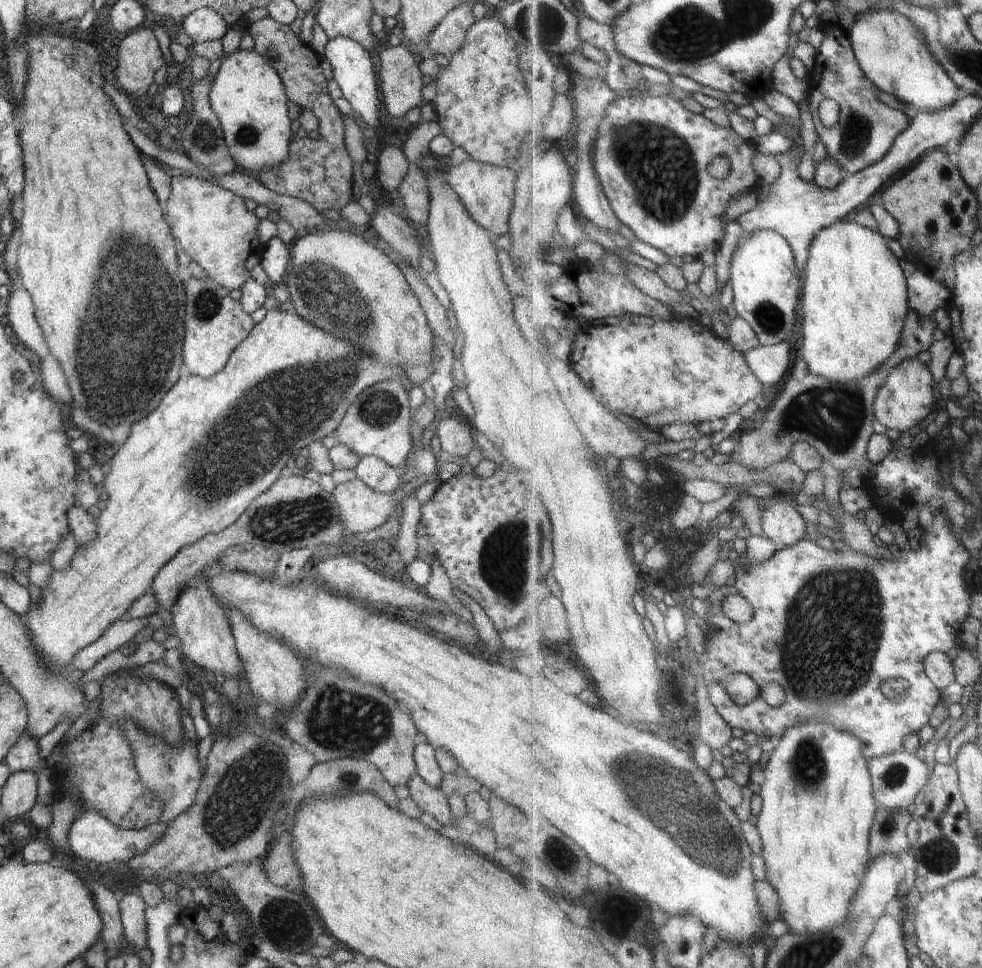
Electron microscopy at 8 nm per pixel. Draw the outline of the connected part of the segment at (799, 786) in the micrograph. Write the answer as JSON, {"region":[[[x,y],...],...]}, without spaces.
{"region":[[[816,721],[802,723],[784,736],[773,736],[771,742],[775,748],[762,768],[762,808],[756,824],[764,842],[761,856],[767,871],[766,879],[780,894],[782,918],[792,926],[792,932],[825,933],[836,924],[845,924],[870,868],[870,838],[878,812],[873,774],[866,762],[862,741],[837,726]]]}

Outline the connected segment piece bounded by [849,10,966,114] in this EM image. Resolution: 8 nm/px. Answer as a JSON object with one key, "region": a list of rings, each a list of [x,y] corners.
{"region":[[[895,10],[858,15],[849,36],[864,72],[880,91],[902,99],[916,112],[936,113],[953,107],[966,95],[925,43],[925,37],[907,16]]]}

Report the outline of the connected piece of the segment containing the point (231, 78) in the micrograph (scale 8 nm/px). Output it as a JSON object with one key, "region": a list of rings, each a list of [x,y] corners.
{"region":[[[237,49],[228,54],[211,85],[209,92],[210,106],[220,121],[229,152],[239,169],[245,172],[256,172],[275,167],[284,162],[289,155],[289,144],[294,138],[292,121],[288,117],[287,96],[280,75],[272,65],[254,49]]]}

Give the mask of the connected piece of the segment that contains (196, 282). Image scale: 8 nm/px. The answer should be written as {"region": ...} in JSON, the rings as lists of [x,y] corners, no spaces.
{"region":[[[191,277],[185,281],[186,290],[186,338],[183,342],[183,362],[196,376],[210,378],[226,366],[232,351],[250,334],[254,328],[252,317],[242,308],[241,302],[230,297],[230,291],[210,277]]]}

